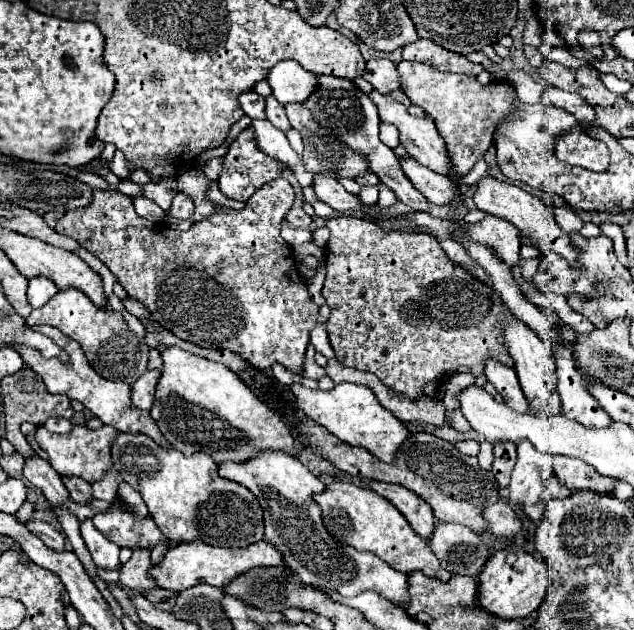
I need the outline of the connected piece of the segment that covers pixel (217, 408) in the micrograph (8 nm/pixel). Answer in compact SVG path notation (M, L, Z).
M166 346L160 354L164 360L164 366L160 370L162 376L156 386L156 402L150 410L150 414L156 420L164 438L176 450L180 450L182 454L192 454L196 450L208 448L210 456L216 462L234 460L234 456L246 458L248 454L254 454L254 452L266 450L266 448L286 450L286 452L298 456L300 450L296 450L294 438L288 434L280 416L274 414L266 404L258 402L258 398L250 392L250 388L230 368L226 368L220 362L210 362L206 358L200 358L198 354L190 354L178 346Z

